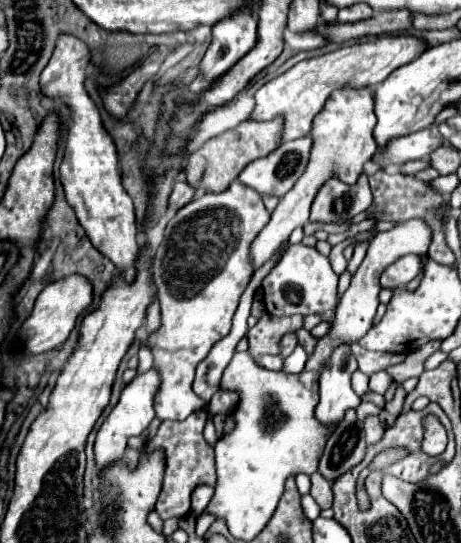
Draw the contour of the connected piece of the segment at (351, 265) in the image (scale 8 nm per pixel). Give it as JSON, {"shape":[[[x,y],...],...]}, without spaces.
{"shape":[[[362,242],[362,244],[356,244],[356,246],[354,246],[354,256],[352,256],[350,262],[348,262],[348,270],[350,270],[352,274],[354,274],[354,270],[356,270],[356,266],[360,266],[360,262],[364,260],[366,250],[368,250],[368,242]]]}

